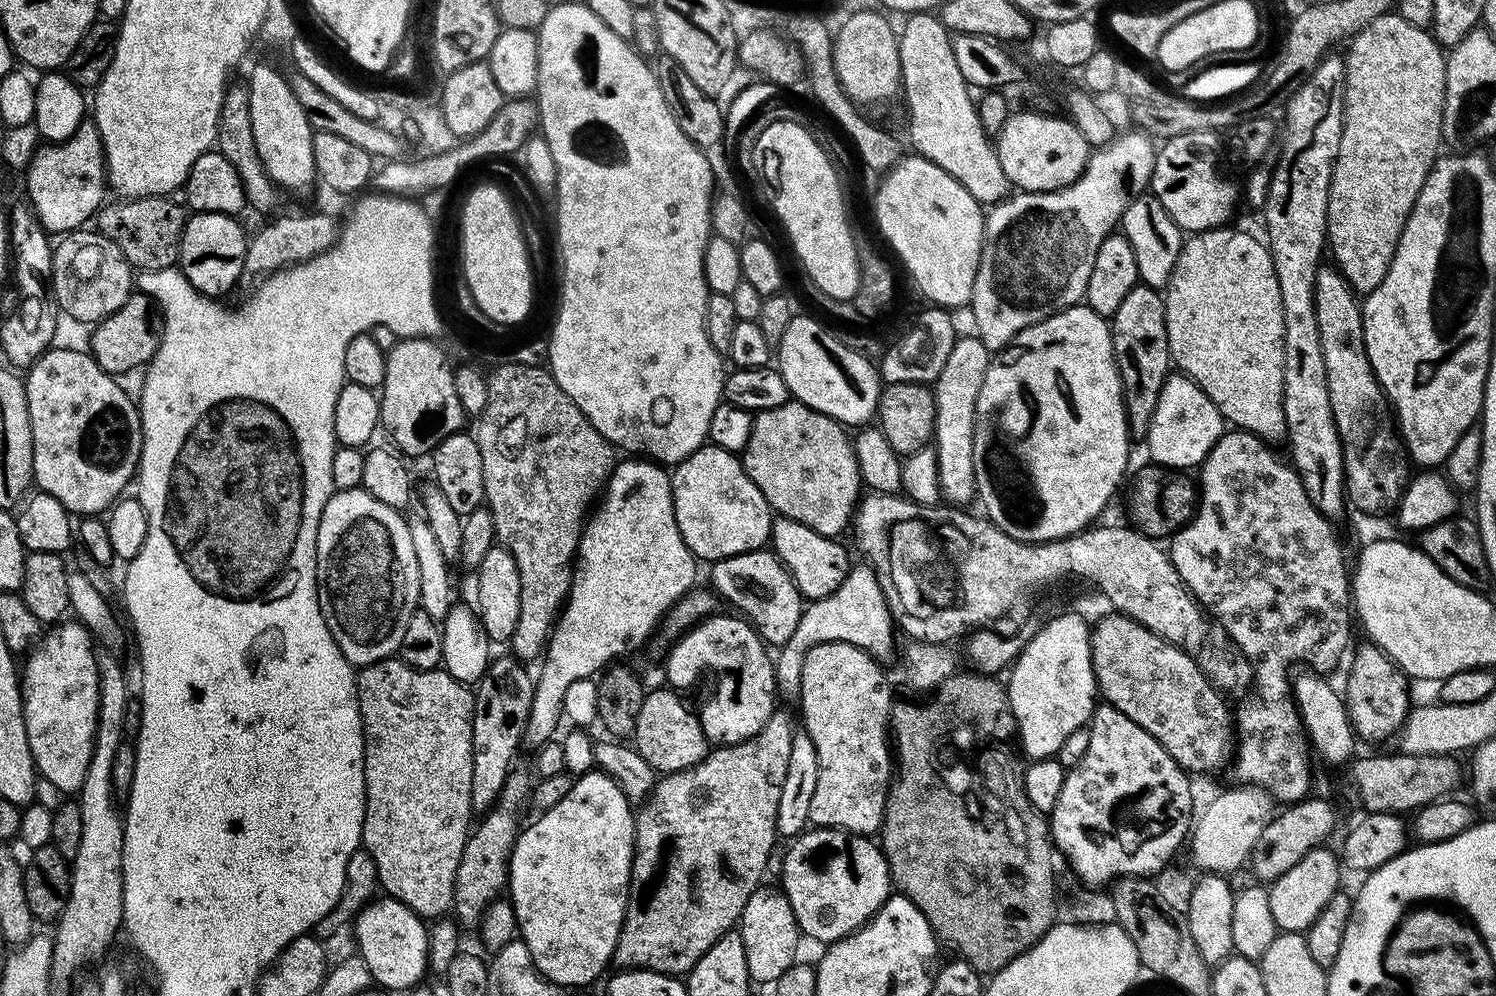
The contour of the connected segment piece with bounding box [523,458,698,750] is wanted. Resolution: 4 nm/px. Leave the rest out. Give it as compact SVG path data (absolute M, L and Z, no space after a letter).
M626 458L628 460L619 461L617 465L612 469L611 475L608 477L608 483L602 492L601 500L595 507L595 510L591 513L591 516L585 523L584 531L581 533L579 546L577 548L576 559L573 563L572 582L568 589L568 599L563 605L561 614L553 627L552 632L549 633L548 643L545 645L545 650L542 654L542 666L540 668L540 674L536 676L532 700L531 710L528 715L526 724L526 730L524 731L523 745L530 750L540 748L546 741L555 737L555 730L558 726L559 720L562 720L563 715L563 699L565 698L567 688L576 682L576 680L582 680L586 678L595 677L598 673L602 672L605 667L612 661L634 648L640 647L652 633L655 633L657 626L659 625L663 615L685 595L688 591L691 591L695 585L696 567L698 567L698 561L693 555L692 551L685 544L685 540L682 538L681 531L678 530L677 518L674 514L673 506L673 492L671 475L655 461L650 461L646 458Z

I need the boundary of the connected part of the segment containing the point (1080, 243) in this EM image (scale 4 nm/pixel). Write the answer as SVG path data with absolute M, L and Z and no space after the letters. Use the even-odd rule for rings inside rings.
M1131 131L1121 136L1119 133L1103 148L1095 149L1088 157L1083 174L1072 184L1053 192L1017 191L1009 195L1007 200L1001 200L987 209L982 254L972 287L970 311L974 316L975 335L989 353L999 352L1022 329L1064 308L1075 307L1085 297L1090 270L1094 270L1094 258L1098 258L1098 246L1102 246L1102 242L1113 235L1128 204L1152 183L1157 145L1148 133Z

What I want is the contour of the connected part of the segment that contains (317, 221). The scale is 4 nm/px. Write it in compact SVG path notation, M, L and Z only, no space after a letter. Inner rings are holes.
M300 212L297 216L280 216L277 220L270 221L265 228L251 233L246 250L244 276L263 278L292 264L302 264L333 248L338 242L340 230L338 220L328 212Z

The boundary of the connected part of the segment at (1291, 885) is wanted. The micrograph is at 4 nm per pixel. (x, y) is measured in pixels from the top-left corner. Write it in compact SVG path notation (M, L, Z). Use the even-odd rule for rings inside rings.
M1321 846L1310 850L1302 862L1296 863L1291 870L1286 870L1282 878L1271 881L1268 888L1270 910L1274 914L1274 922L1280 932L1307 933L1308 927L1322 914L1326 902L1334 898L1334 894L1341 887L1340 872L1342 864L1328 846Z

